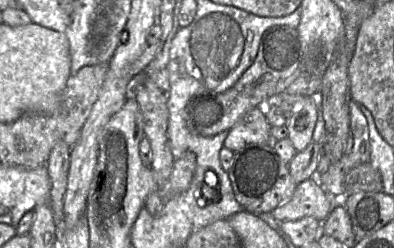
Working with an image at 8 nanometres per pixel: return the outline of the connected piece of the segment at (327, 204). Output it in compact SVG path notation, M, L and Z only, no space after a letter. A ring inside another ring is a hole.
M312 177L299 183L293 196L270 213L281 223L303 217L313 217L324 222L334 206L332 196L319 183L317 177Z

